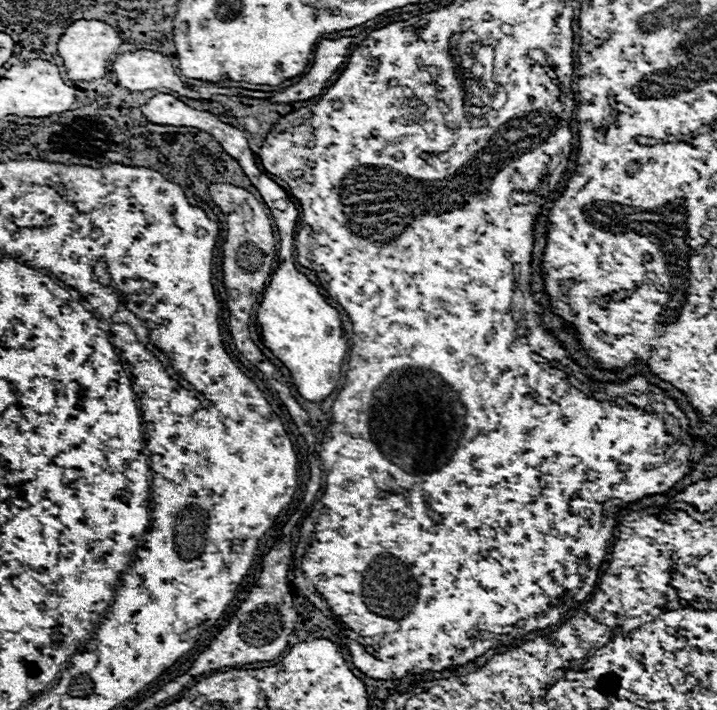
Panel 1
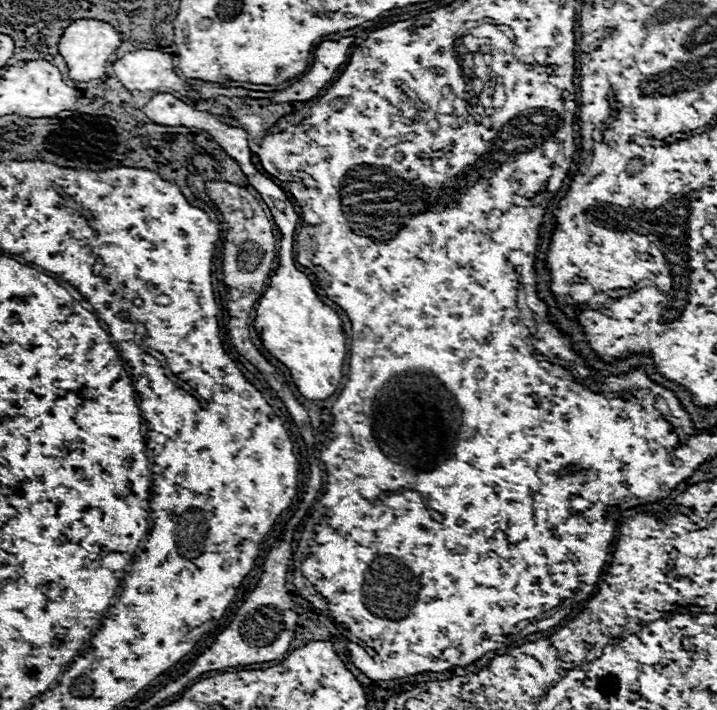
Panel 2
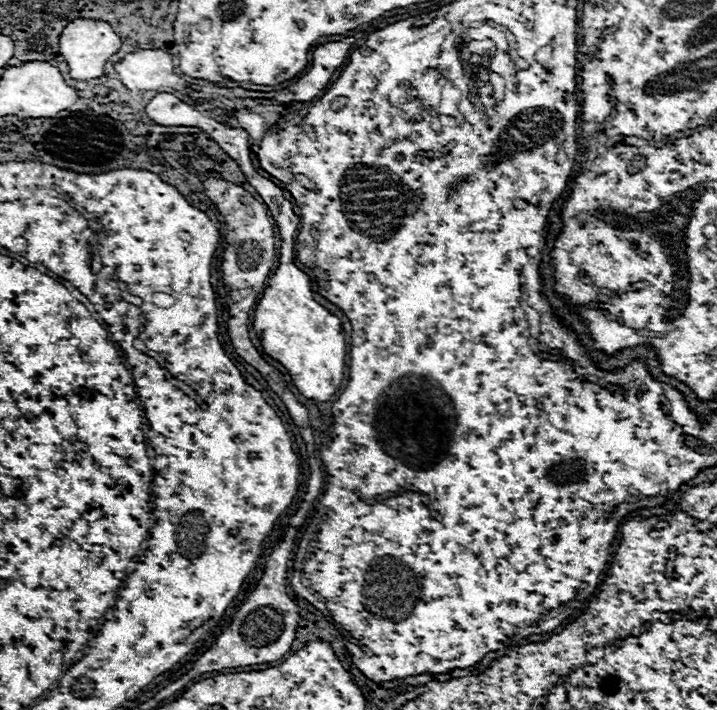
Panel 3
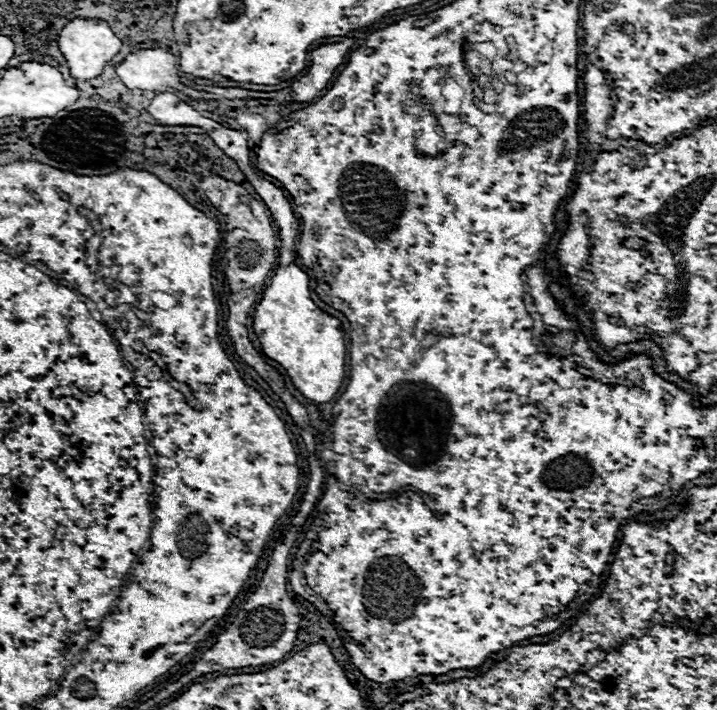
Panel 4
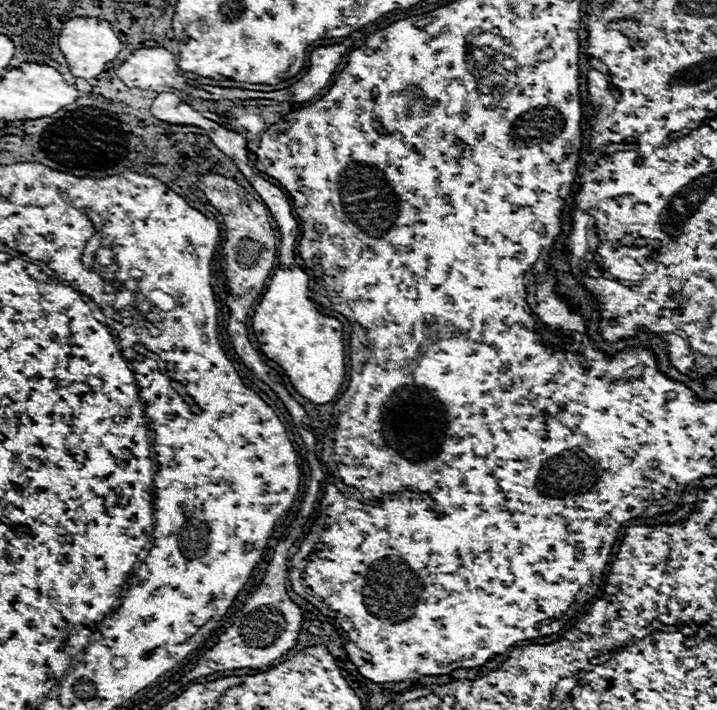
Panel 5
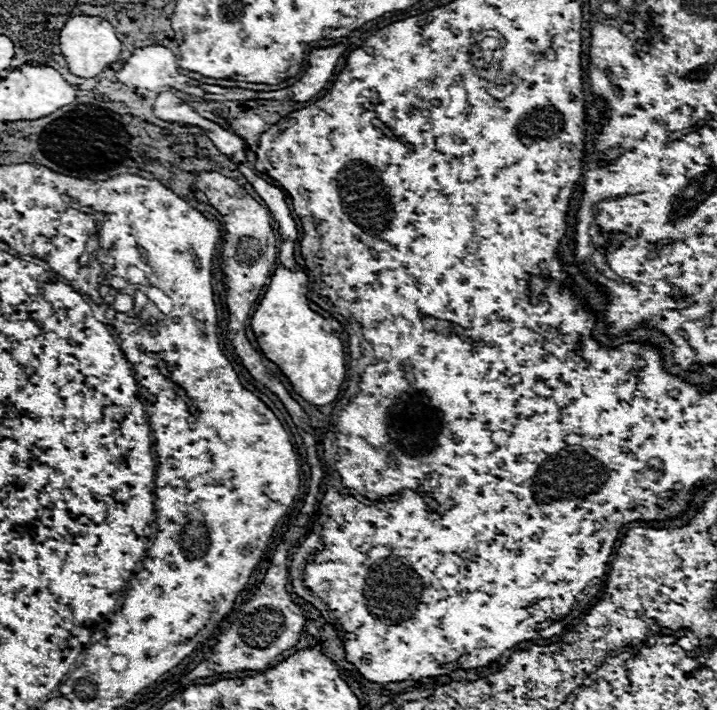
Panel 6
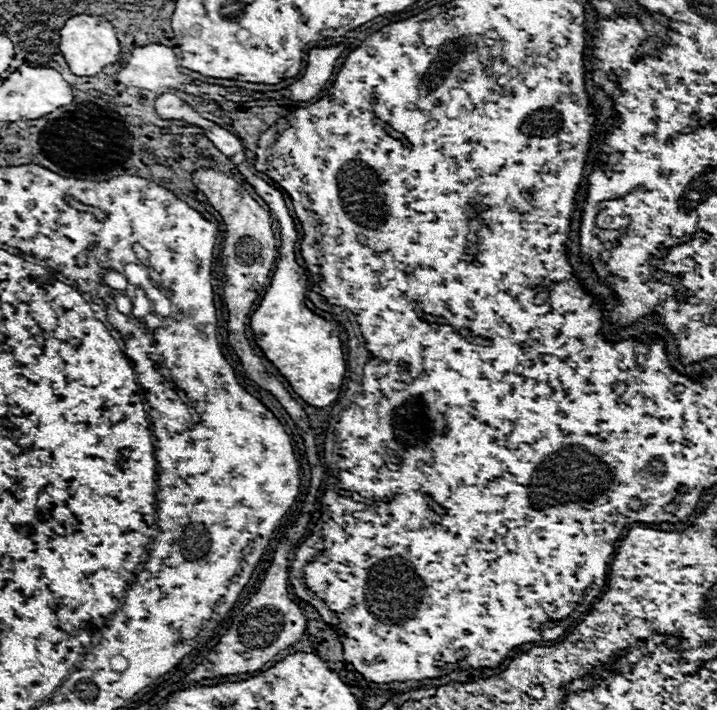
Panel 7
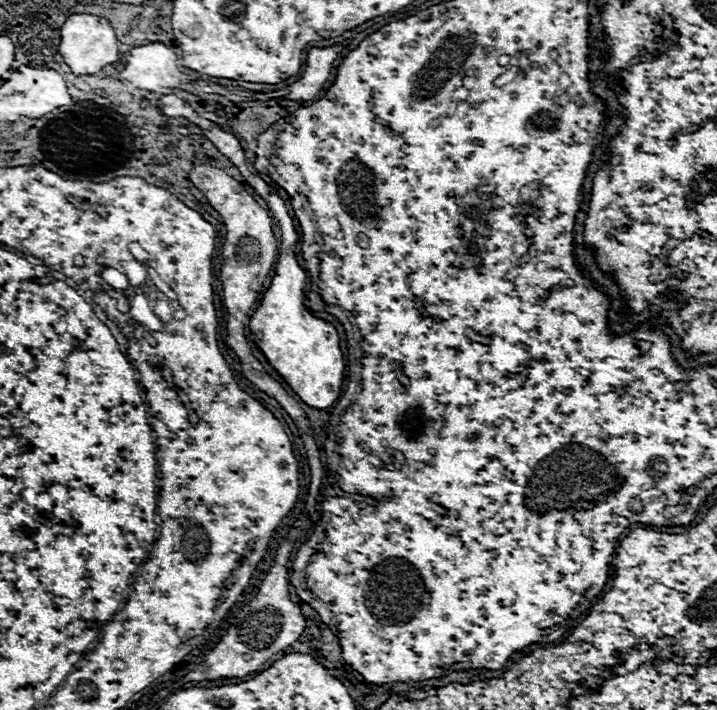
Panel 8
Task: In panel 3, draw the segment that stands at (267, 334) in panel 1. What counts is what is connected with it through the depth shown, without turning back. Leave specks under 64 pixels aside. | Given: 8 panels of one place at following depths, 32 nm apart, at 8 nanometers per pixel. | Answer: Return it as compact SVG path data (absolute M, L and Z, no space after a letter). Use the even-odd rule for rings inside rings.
M280 262L270 278L268 288L264 290L254 312L254 330L258 330L264 350L288 368L292 382L302 396L318 402L330 400L344 378L342 370L346 342L342 322L314 300L312 288L308 286L308 276L298 270L294 262Z

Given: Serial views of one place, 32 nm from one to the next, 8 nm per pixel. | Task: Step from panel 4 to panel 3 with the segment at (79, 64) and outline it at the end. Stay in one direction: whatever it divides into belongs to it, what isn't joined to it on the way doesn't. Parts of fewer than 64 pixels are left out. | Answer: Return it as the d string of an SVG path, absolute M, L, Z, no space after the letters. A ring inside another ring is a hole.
M78 18L74 22L70 22L62 36L60 36L60 54L64 56L68 68L70 68L70 78L74 80L92 80L92 78L100 78L104 74L104 64L108 62L108 58L112 54L116 54L122 46L120 36L112 30L110 24L106 24L104 20L84 20Z

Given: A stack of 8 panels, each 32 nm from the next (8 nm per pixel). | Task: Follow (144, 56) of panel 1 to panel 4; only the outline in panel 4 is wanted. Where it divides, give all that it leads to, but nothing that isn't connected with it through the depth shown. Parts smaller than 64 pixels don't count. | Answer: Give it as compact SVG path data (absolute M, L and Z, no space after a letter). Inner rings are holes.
M160 48L138 50L128 54L124 62L116 66L116 74L130 90L160 92L162 86L170 86L170 82L176 80L174 56Z

